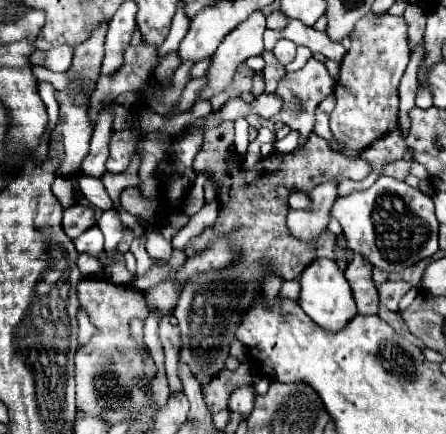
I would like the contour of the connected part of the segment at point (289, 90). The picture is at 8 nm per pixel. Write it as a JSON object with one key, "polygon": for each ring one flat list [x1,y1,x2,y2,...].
{"polygon":[[309,58,307,64,293,72,293,74,285,74,279,82,279,88,277,88,277,94,285,100,285,106,281,110,281,114,276,114,270,120,273,123,283,122,283,124,289,124,293,130,299,130,301,134,301,142,305,142,305,138,313,132,313,118,315,118,315,108,319,106,321,100,325,100,329,94,333,94,335,90,335,80,329,76,327,68,323,62,315,60,315,58]]}

